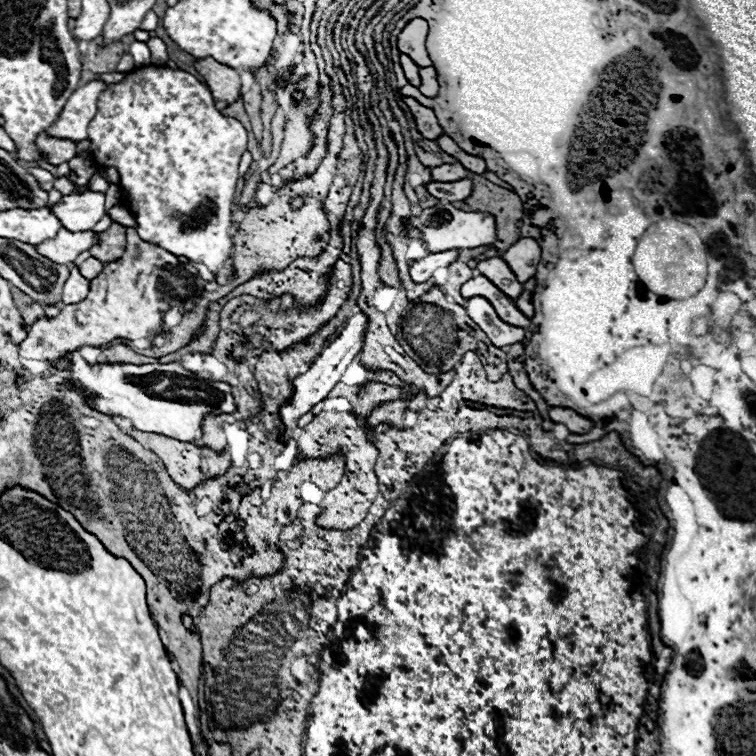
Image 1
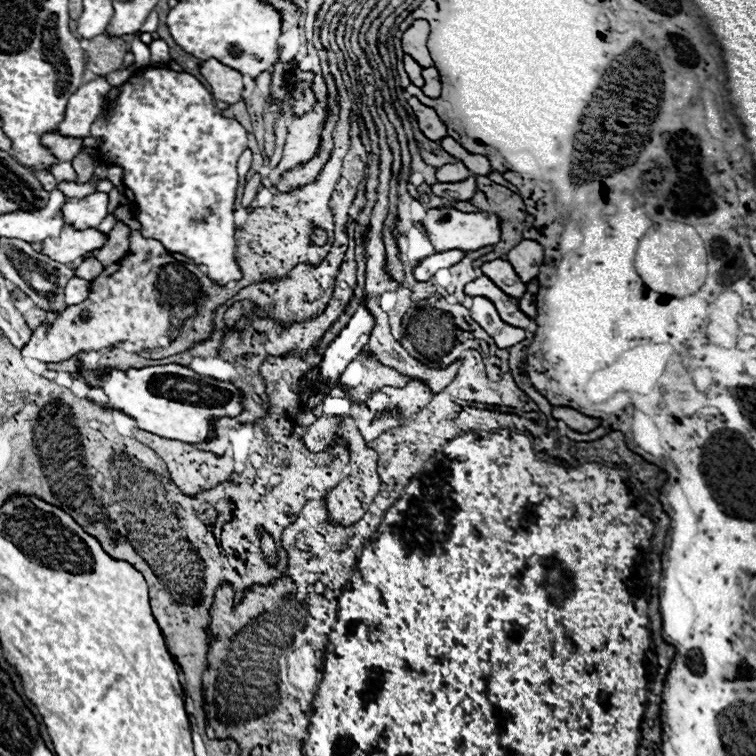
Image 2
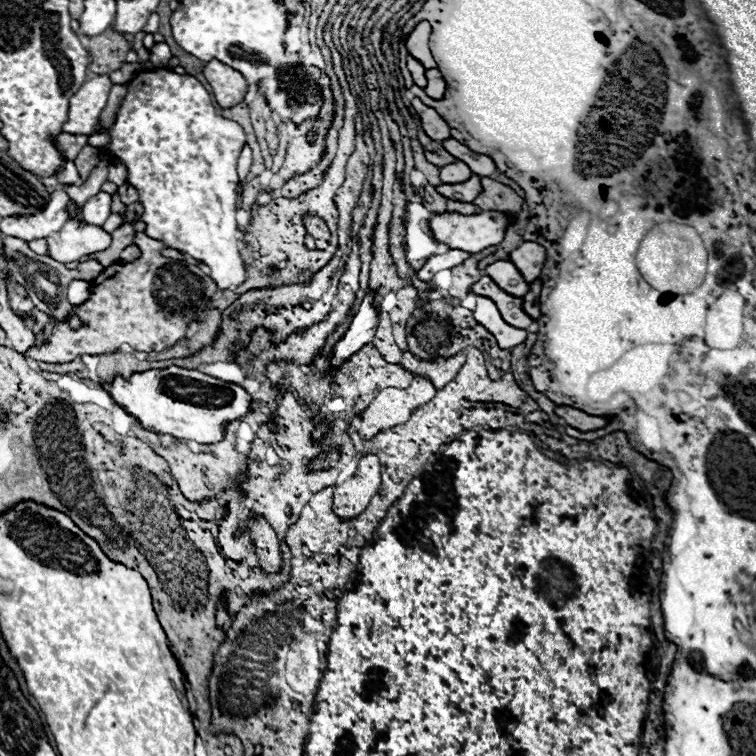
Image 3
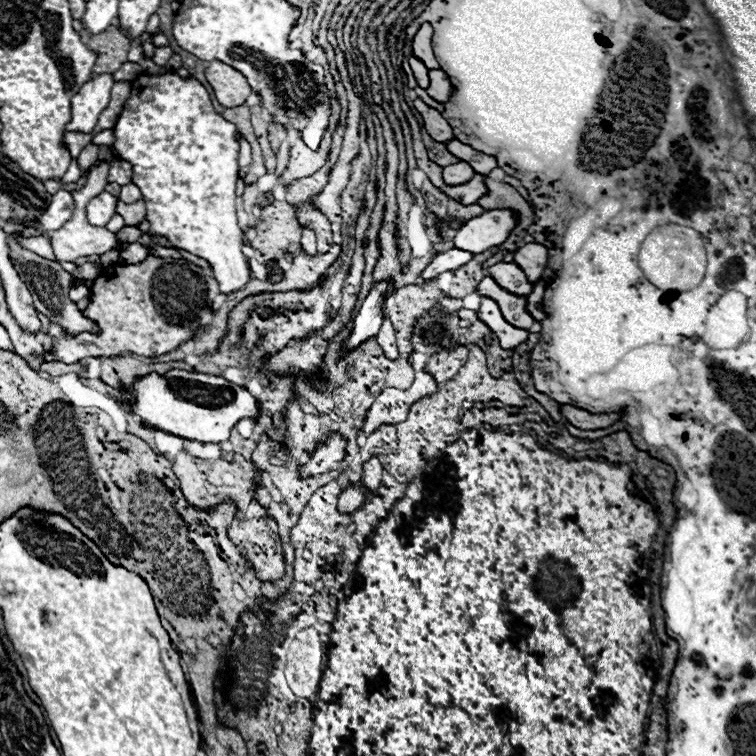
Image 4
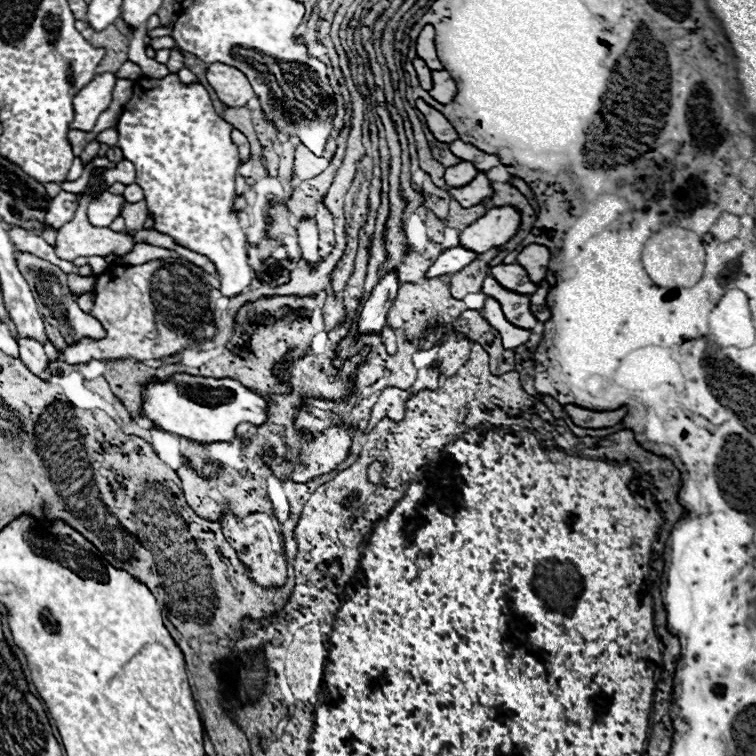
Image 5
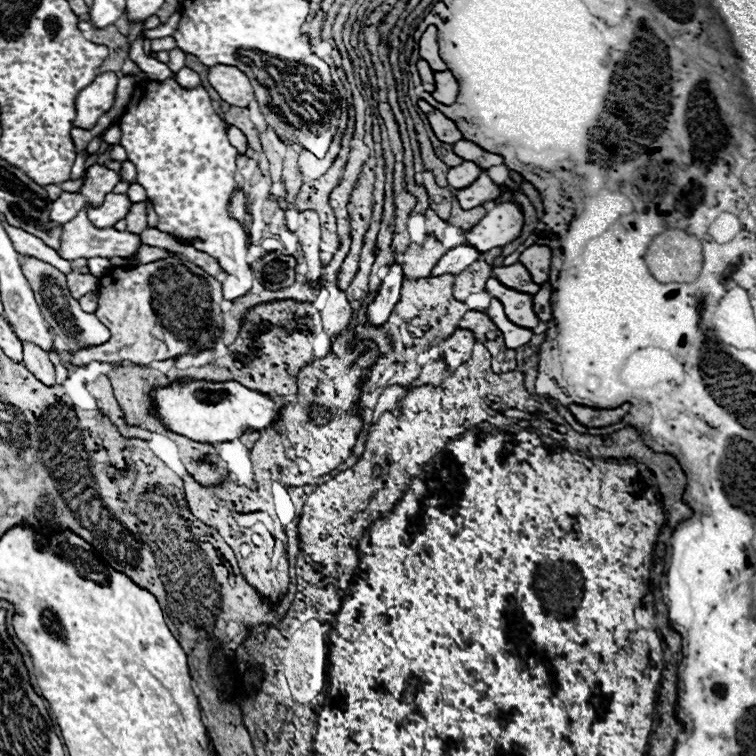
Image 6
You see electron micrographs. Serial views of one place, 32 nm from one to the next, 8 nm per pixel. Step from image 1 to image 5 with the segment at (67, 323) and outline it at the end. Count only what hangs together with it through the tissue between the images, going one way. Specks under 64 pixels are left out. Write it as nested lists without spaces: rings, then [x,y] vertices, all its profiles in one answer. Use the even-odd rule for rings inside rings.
[[[180,258],[150,260],[140,266],[108,266],[96,278],[94,306],[88,312],[106,330],[106,338],[82,338],[72,346],[58,350],[66,364],[80,364],[92,358],[136,358],[156,360],[182,350],[192,340],[202,338],[204,316],[216,316],[216,300],[220,298],[220,282],[192,262]]]

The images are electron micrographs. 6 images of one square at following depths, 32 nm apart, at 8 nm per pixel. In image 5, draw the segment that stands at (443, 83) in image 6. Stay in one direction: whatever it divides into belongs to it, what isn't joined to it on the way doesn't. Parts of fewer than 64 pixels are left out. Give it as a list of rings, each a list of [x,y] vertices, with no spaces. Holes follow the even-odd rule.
[[[434,70],[432,72],[432,90],[428,90],[428,92],[434,100],[448,104],[448,102],[452,102],[454,94],[456,94],[456,84],[446,70]]]

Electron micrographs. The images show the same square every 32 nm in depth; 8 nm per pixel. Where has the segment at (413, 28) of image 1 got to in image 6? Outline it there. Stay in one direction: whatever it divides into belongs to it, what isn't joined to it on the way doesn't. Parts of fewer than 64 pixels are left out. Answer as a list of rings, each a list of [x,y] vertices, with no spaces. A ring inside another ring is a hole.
[[[428,26],[426,32],[424,32],[422,38],[420,38],[420,58],[424,58],[424,60],[430,64],[432,70],[442,72],[442,70],[448,70],[448,68],[444,66],[444,62],[442,62],[440,56],[438,56],[436,36],[438,36],[438,34],[436,34],[436,28],[434,28],[434,26]]]

